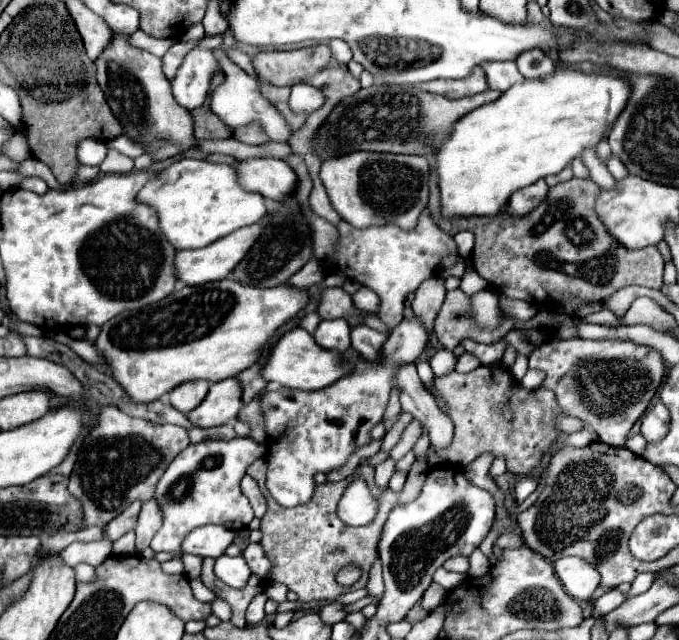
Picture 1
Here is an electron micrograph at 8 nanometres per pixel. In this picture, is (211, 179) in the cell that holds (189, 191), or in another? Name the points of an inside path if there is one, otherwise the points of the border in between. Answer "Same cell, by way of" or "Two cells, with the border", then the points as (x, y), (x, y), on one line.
Same cell, by way of (200, 183)

